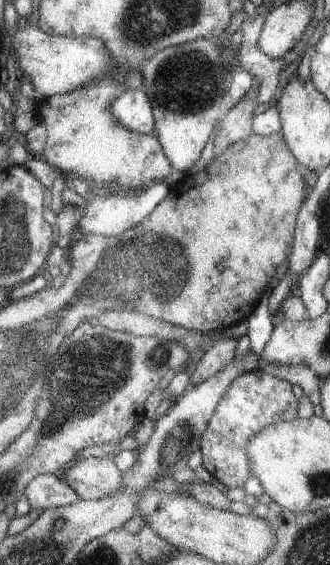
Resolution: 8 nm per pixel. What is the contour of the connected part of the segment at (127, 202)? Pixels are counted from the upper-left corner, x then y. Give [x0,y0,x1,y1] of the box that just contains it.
[78,183,170,237]

